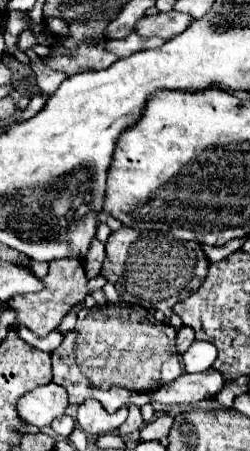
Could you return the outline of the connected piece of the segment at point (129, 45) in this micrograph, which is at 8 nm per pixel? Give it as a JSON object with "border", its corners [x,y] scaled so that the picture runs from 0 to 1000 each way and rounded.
{"border":[[[556,75],[548,80],[516,80],[516,84],[492,84],[492,89],[468,89],[468,93],[428,93],[428,102],[452,102],[444,111],[492,129],[492,124],[516,124],[532,115],[556,115],[556,111],[588,111],[588,106],[628,106],[644,102],[652,89],[644,84],[564,84]]]}

